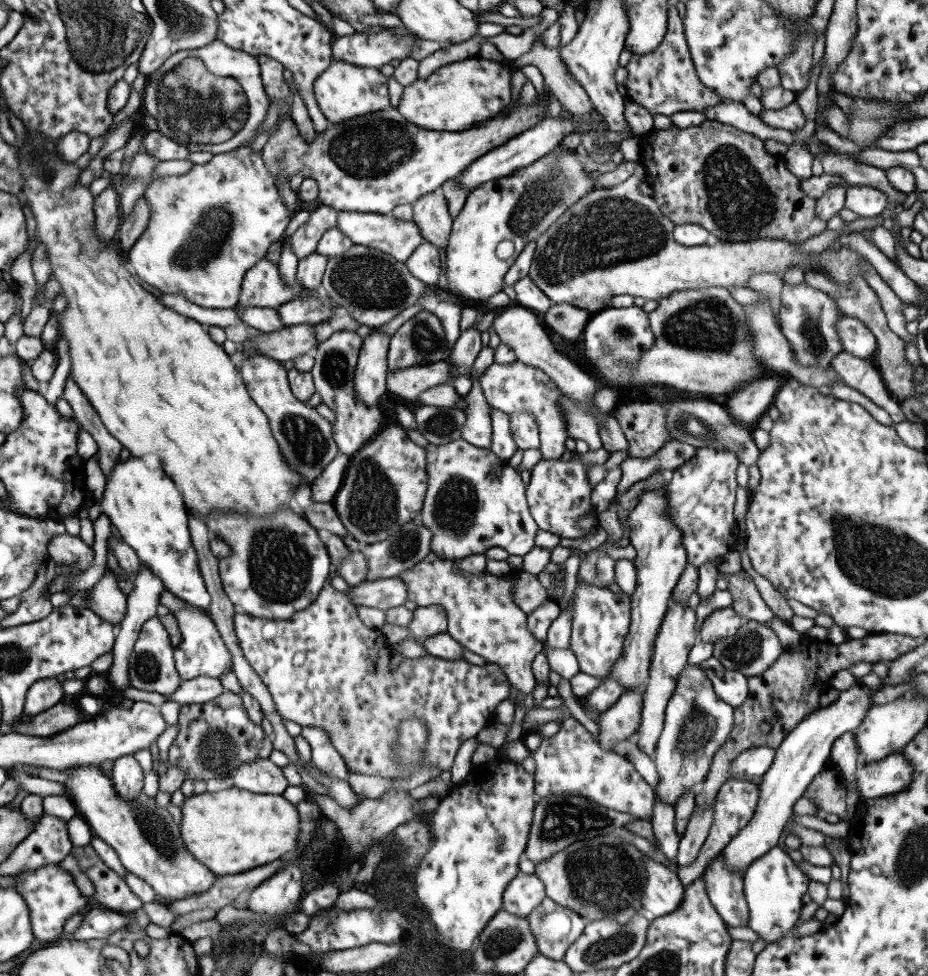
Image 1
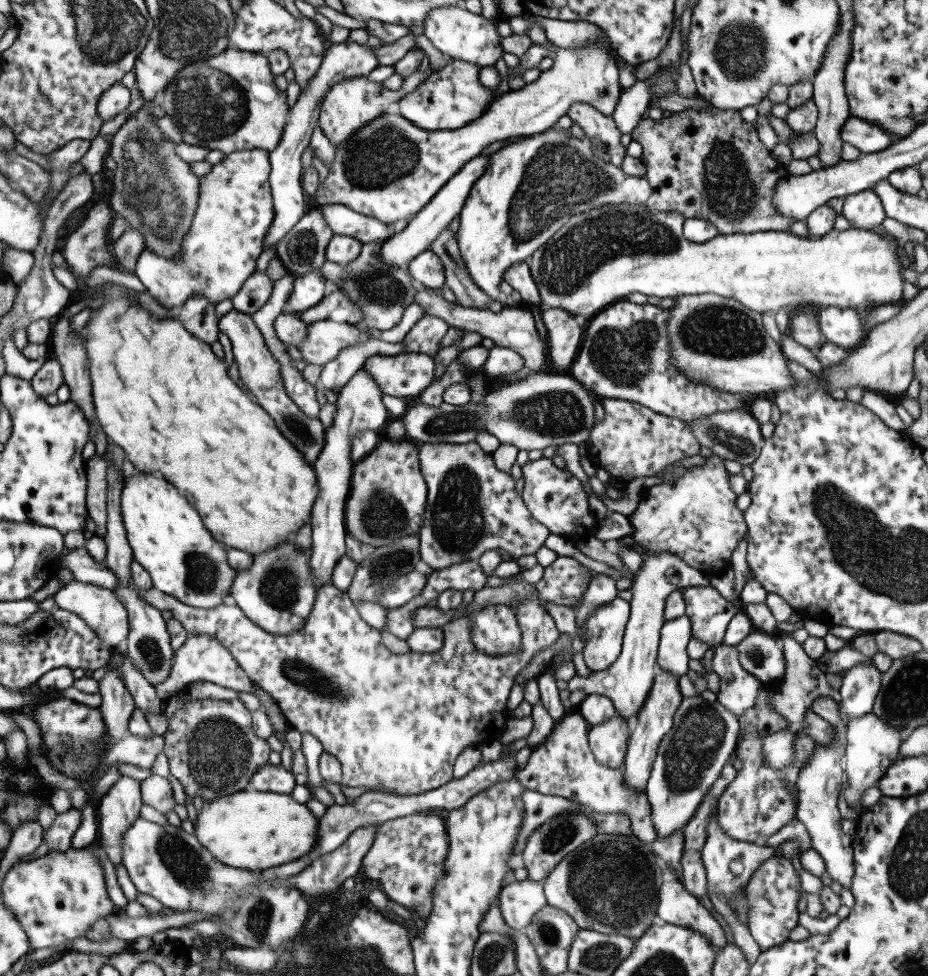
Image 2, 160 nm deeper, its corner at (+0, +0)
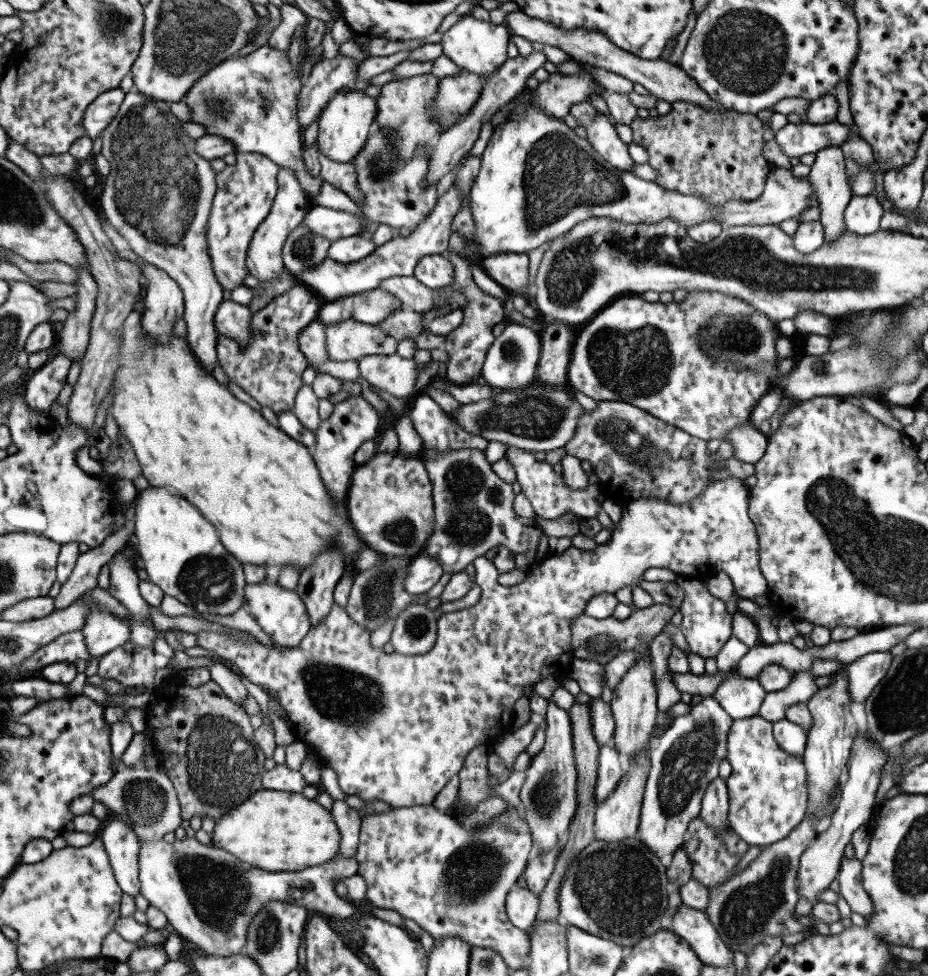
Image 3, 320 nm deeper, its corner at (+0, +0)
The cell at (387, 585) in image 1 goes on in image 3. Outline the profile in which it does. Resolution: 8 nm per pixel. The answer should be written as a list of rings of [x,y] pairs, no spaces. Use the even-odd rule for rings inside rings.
[[[422,553],[416,554],[410,560],[404,576],[405,592],[412,595],[426,593],[443,573],[442,566],[435,559]]]

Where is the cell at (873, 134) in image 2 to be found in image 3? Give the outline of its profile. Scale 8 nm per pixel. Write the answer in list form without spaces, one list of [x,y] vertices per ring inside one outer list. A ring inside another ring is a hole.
[[[835,121],[825,124],[790,124],[775,133],[777,146],[787,158],[799,158],[813,154],[827,145],[839,145],[847,138],[850,130]]]

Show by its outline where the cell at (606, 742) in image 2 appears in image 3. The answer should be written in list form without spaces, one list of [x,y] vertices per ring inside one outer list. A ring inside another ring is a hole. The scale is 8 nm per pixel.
[[[598,744],[597,770],[595,786],[592,790],[596,804],[605,800],[621,778],[621,768],[619,767],[619,756],[614,748]]]

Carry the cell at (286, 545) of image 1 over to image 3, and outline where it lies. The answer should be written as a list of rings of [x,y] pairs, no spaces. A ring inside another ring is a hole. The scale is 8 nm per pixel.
[[[261,580],[257,584],[246,584],[243,596],[246,600],[244,603],[249,606],[251,618],[277,647],[293,648],[309,632],[307,609],[295,590],[281,589],[276,582],[267,583]]]

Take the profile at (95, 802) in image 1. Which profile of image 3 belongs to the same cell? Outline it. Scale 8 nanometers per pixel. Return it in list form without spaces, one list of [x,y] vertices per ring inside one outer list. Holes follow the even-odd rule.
[[[175,838],[171,844],[163,839],[159,841],[139,841],[139,855],[137,855],[139,868],[139,892],[147,900],[148,904],[158,908],[166,916],[169,930],[178,934],[180,939],[195,944],[205,955],[227,957],[242,953],[245,943],[245,933],[251,919],[262,906],[270,900],[288,902],[302,906],[305,910],[313,910],[323,917],[339,916],[347,918],[352,914],[353,907],[346,899],[341,899],[335,894],[334,886],[341,878],[348,878],[357,874],[355,853],[349,859],[343,859],[337,854],[321,866],[307,868],[298,872],[268,872],[237,862],[235,856],[227,854],[216,847],[199,844],[194,838],[184,838],[177,841]]]

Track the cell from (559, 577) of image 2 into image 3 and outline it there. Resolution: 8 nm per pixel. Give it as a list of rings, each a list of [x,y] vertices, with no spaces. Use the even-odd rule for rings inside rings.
[[[731,475],[720,482],[711,481],[695,498],[677,506],[662,500],[662,497],[644,496],[643,498],[638,498],[622,509],[621,518],[614,524],[609,540],[594,546],[591,550],[581,550],[569,545],[561,553],[549,554],[540,560],[531,560],[524,580],[512,586],[499,585],[496,581],[496,568],[493,566],[492,561],[483,556],[478,556],[475,560],[472,560],[474,566],[473,582],[480,586],[481,590],[477,604],[455,612],[445,612],[445,614],[436,612],[436,639],[433,646],[421,655],[407,656],[395,651],[385,653],[381,648],[373,648],[369,642],[369,630],[355,624],[355,621],[351,620],[345,613],[345,608],[335,602],[331,602],[331,609],[329,609],[327,616],[320,620],[319,624],[311,626],[309,632],[301,639],[301,642],[293,648],[281,647],[281,649],[277,649],[275,645],[271,649],[271,647],[257,643],[252,635],[247,632],[231,628],[228,630],[228,634],[210,632],[210,630],[206,629],[200,630],[196,633],[197,645],[205,648],[205,650],[216,652],[225,660],[228,659],[229,662],[235,664],[249,682],[258,685],[260,688],[263,687],[265,690],[277,693],[279,704],[283,706],[289,716],[294,735],[304,744],[311,746],[318,760],[335,772],[341,792],[346,795],[357,796],[363,801],[380,800],[389,805],[389,807],[402,808],[416,805],[432,805],[436,794],[451,778],[456,776],[458,770],[462,767],[465,755],[472,748],[488,741],[494,742],[506,732],[514,716],[514,702],[522,696],[523,689],[526,686],[534,686],[536,682],[548,676],[553,677],[555,680],[562,678],[564,681],[568,679],[570,664],[573,659],[570,652],[570,624],[575,617],[583,615],[583,607],[587,605],[588,599],[592,596],[602,592],[614,594],[624,586],[631,589],[635,588],[637,583],[643,580],[642,574],[647,568],[667,568],[667,570],[671,570],[671,572],[678,575],[693,574],[693,572],[699,572],[699,574],[721,572],[730,578],[733,590],[739,597],[753,599],[755,596],[764,594],[766,591],[766,580],[758,567],[758,540],[753,523],[748,515],[748,489],[742,480]]]

